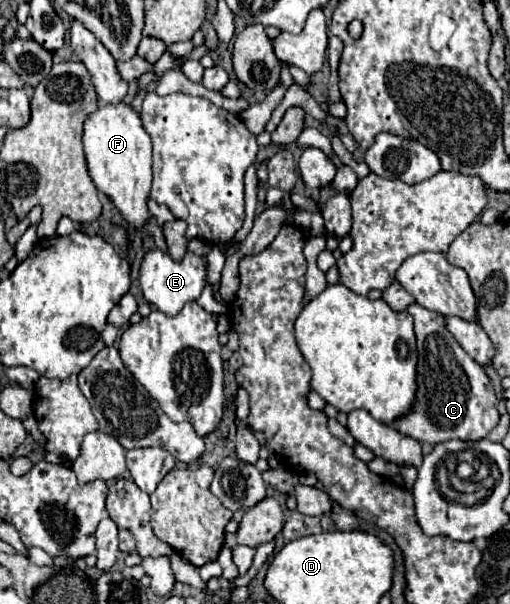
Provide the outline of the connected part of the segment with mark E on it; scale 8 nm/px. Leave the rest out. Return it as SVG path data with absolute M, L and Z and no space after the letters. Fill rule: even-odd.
M159 249L145 251L141 259L139 285L149 305L155 305L165 315L177 315L185 303L199 299L205 285L205 259L188 251L182 261L177 262Z

